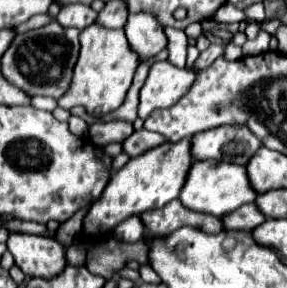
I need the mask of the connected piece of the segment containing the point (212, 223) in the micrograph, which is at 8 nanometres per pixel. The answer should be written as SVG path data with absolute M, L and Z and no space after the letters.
M173 199L171 203L167 203L167 207L161 207L159 211L145 211L141 215L143 223L145 223L145 237L153 239L153 237L165 237L169 233L173 233L179 227L191 225L197 229L203 229L205 233L219 233L223 229L221 219L215 219L215 215L203 215L197 211L187 211L179 199Z

